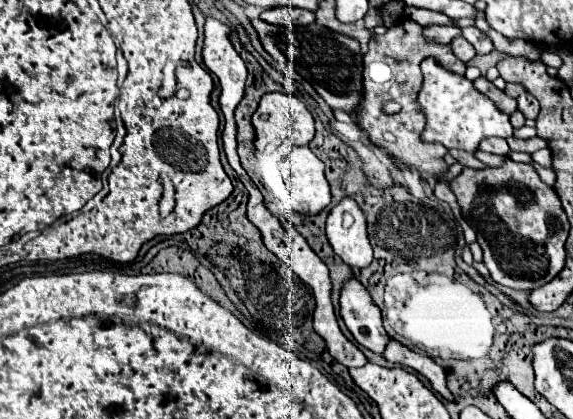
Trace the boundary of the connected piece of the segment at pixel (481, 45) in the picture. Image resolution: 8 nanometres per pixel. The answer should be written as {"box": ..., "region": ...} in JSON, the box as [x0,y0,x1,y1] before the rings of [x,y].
{"box":[461,25,493,55],"region":[[[475,25],[465,27],[465,29],[461,29],[461,31],[463,31],[463,37],[475,47],[477,55],[485,55],[485,53],[493,51],[493,41],[491,41],[481,29],[477,29]]]}

